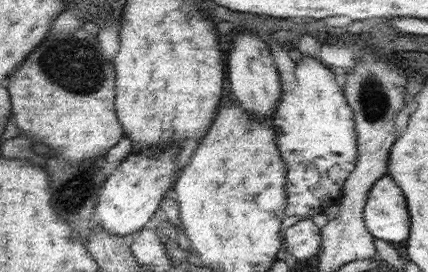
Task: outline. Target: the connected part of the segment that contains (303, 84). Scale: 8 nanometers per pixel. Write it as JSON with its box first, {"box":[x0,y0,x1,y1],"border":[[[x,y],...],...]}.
{"box":[274,56,357,217],"border":[[[303,56],[300,62],[295,64],[294,77],[298,84],[294,90],[282,90],[281,100],[274,115],[274,129],[280,155],[287,167],[285,217],[313,217],[318,213],[324,213],[327,207],[339,205],[344,182],[357,164],[357,133],[354,111],[344,97],[341,80],[336,78],[330,66],[322,64],[312,56]]]}

